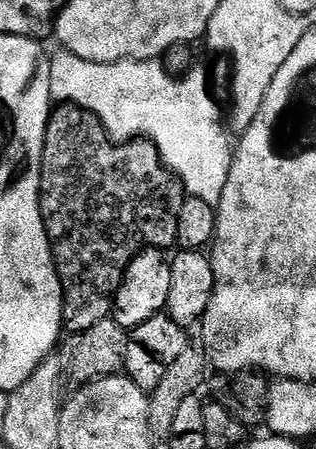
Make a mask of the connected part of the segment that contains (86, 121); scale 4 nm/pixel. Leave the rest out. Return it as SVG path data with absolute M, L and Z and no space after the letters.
M65 103L59 104L57 108L51 112L50 121L46 125L46 138L44 139L44 155L42 156L42 178L40 179L40 211L42 212L42 218L44 219L44 227L48 231L48 239L50 240L50 246L52 247L52 255L54 256L54 266L58 272L58 278L62 284L62 323L67 334L75 334L80 332L86 332L90 327L95 327L96 323L100 323L101 320L109 318L114 312L114 296L116 291L120 287L120 283L124 279L124 271L128 271L128 263L132 263L132 259L136 259L138 253L142 253L145 249L160 249L163 251L169 250L169 245L173 246L178 239L178 220L180 219L180 207L184 207L188 194L185 189L182 188L181 181L175 177L174 172L171 169L166 168L166 164L162 162L162 157L158 154L156 146L151 144L148 139L135 139L133 141L123 141L121 143L115 143L111 137L106 133L106 128L100 123L100 119L96 119L96 115L89 113L87 109L82 109L78 105L67 105Z

